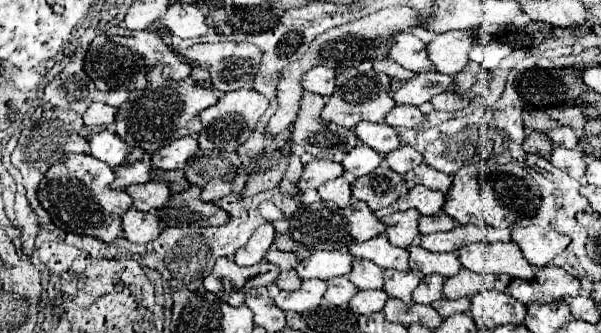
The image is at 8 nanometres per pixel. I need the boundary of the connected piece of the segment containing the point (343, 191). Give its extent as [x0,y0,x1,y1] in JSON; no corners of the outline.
[318,176,352,208]

